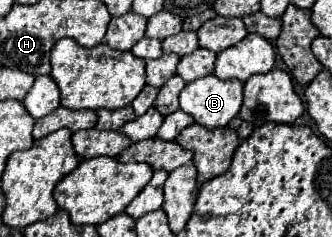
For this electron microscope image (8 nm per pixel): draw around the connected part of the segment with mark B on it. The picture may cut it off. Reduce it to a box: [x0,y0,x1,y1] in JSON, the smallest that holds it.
[181,74,243,128]

